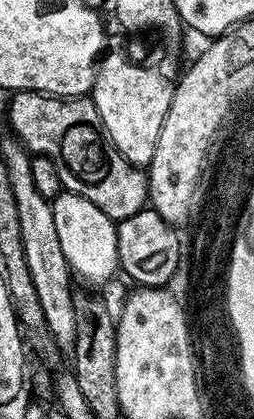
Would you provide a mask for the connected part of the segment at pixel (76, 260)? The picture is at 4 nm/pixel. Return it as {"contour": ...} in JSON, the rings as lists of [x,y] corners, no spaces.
{"contour":[[[66,192],[50,199],[53,224],[57,224],[57,237],[61,239],[61,252],[65,252],[67,267],[72,275],[91,286],[99,286],[114,276],[120,269],[117,256],[116,223],[97,204],[89,204],[85,196]]]}

